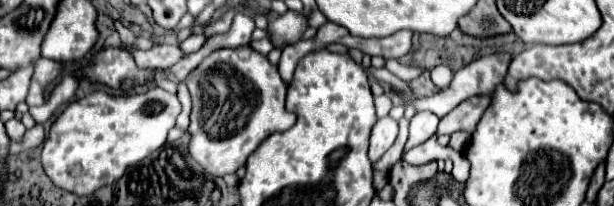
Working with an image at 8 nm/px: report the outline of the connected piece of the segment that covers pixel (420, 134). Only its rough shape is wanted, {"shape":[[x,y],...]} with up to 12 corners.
{"shape":[[416,113],[410,119],[410,135],[404,153],[422,145],[438,131],[434,113]]}

